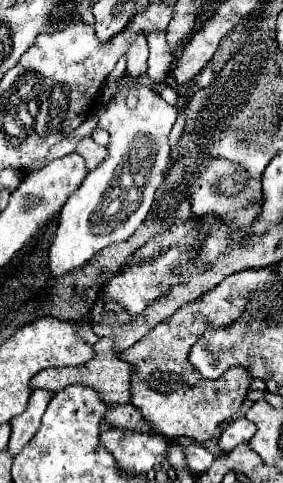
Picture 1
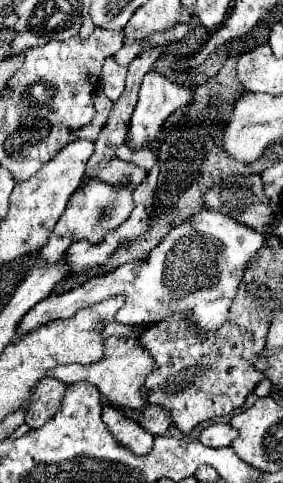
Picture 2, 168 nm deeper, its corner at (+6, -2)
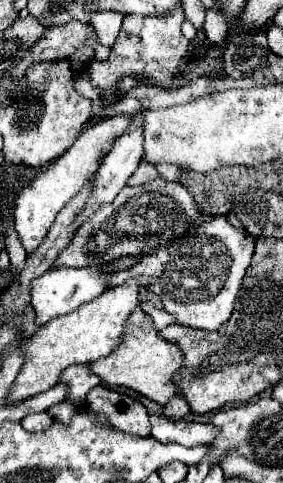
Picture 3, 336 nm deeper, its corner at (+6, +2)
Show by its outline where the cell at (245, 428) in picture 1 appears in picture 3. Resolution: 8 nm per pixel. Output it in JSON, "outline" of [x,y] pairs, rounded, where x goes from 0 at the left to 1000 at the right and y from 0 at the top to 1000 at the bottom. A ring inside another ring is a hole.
{"outline":[[[530,859],[537,905],[572,917],[636,917],[657,925],[678,921],[742,921],[770,901],[770,888],[742,876],[686,876],[650,867],[594,867],[580,859]]]}

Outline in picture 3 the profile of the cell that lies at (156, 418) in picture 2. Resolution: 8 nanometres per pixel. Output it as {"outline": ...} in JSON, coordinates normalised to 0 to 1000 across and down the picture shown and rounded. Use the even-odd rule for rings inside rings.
{"outline":[[[622,818],[601,826],[601,834],[580,843],[580,859],[601,867],[643,867],[671,851],[664,830],[643,818]]]}

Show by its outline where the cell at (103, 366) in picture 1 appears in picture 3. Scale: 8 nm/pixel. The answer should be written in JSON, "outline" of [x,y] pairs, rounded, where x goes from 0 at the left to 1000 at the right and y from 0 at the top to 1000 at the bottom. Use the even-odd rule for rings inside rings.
{"outline":[[[481,640],[459,652],[452,665],[452,681],[438,689],[431,710],[417,714],[417,723],[403,723],[403,731],[389,731],[382,739],[360,739],[332,752],[318,752],[325,768],[360,781],[360,793],[382,801],[452,801],[488,810],[495,818],[587,839],[587,830],[601,830],[601,822],[615,822],[629,814],[622,793],[608,789],[615,776],[629,772],[643,756],[643,731],[629,727],[629,718],[615,718],[601,706],[572,702],[558,694],[558,685],[537,673],[530,652],[516,652],[502,640]]]}

